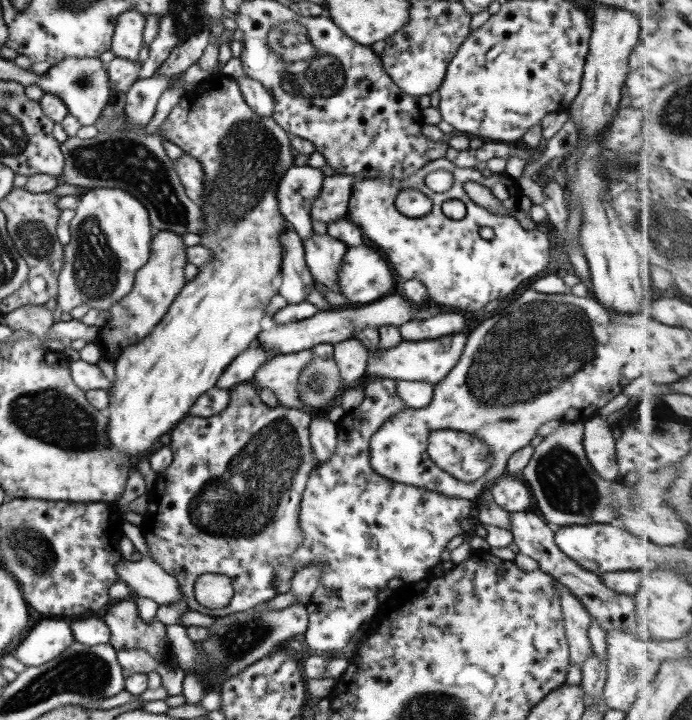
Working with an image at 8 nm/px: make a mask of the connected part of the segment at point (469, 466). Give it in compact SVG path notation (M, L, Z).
M431 430L426 452L437 468L462 482L474 482L492 466L485 442L467 432Z

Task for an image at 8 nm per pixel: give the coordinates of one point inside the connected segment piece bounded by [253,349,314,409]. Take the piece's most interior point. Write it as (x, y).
(280, 374)

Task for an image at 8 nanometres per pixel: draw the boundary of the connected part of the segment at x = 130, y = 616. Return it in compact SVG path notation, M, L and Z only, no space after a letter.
M135 598L119 600L102 616L111 632L109 645L117 652L146 650L156 662L170 668L169 661L171 657L174 661L176 656L170 651L165 637L166 624L156 618L151 624L141 619Z

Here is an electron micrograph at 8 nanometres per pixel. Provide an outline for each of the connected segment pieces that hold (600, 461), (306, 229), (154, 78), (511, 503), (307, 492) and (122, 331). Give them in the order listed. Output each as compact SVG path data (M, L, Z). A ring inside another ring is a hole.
M594 416L585 422L583 447L590 465L604 480L619 480L613 432L610 424L600 416Z
M310 164L292 165L278 182L276 199L282 217L295 228L300 239L312 237L310 208L320 198L326 175Z
M154 73L149 78L138 79L125 93L125 115L129 125L144 128L154 116L161 94L170 88L175 76Z
M505 474L490 486L495 503L509 513L528 511L532 493L517 475Z
M372 378L367 380L364 386L365 397L363 398L362 402L356 407L348 408L348 411L346 411L343 418L339 422L336 422L339 432L336 451L334 451L334 454L330 456L330 460L324 461L324 463L319 463L312 469L312 472L308 477L308 482L306 483L306 488L304 489L301 509L300 512L298 512L298 527L302 529L303 541L301 546L294 551L293 561L295 564L295 572L299 571L302 567L309 565L310 563L320 563L323 566L321 585L316 588L305 604L309 616L309 625L304 634L304 638L306 639L306 644L308 644L308 648L318 653L331 655L345 649L345 646L349 643L348 641L350 638L352 638L352 636L354 636L354 634L356 634L356 631L361 628L363 622L372 618L373 614L376 612L378 605L381 604L377 599L378 593L387 588L387 582L389 580L392 580L392 578L400 578L404 582L416 582L422 580L423 578L430 577L431 570L441 562L440 554L442 554L444 548L448 546L448 542L450 542L454 536L464 534L458 520L460 520L460 518L467 518L470 514L470 510L472 510L472 506L475 503L466 498L454 498L453 496L446 496L445 494L440 494L439 492L426 490L421 486L410 486L409 484L402 484L401 482L390 480L389 478L378 474L371 467L369 462L369 442L371 436L376 431L382 429L386 419L389 419L397 412L408 408L408 406L404 404L404 401L399 398L396 385L397 381L392 380L391 378Z
M155 231L150 246L150 257L148 258L148 262L136 273L133 289L109 310L110 320L101 328L97 342L100 348L102 348L102 357L110 357L114 361L123 348L138 343L140 339L150 334L154 330L154 327L162 321L177 294L187 283L184 274L184 267L189 263L189 259L186 258L187 247L182 244L180 235L166 231Z

